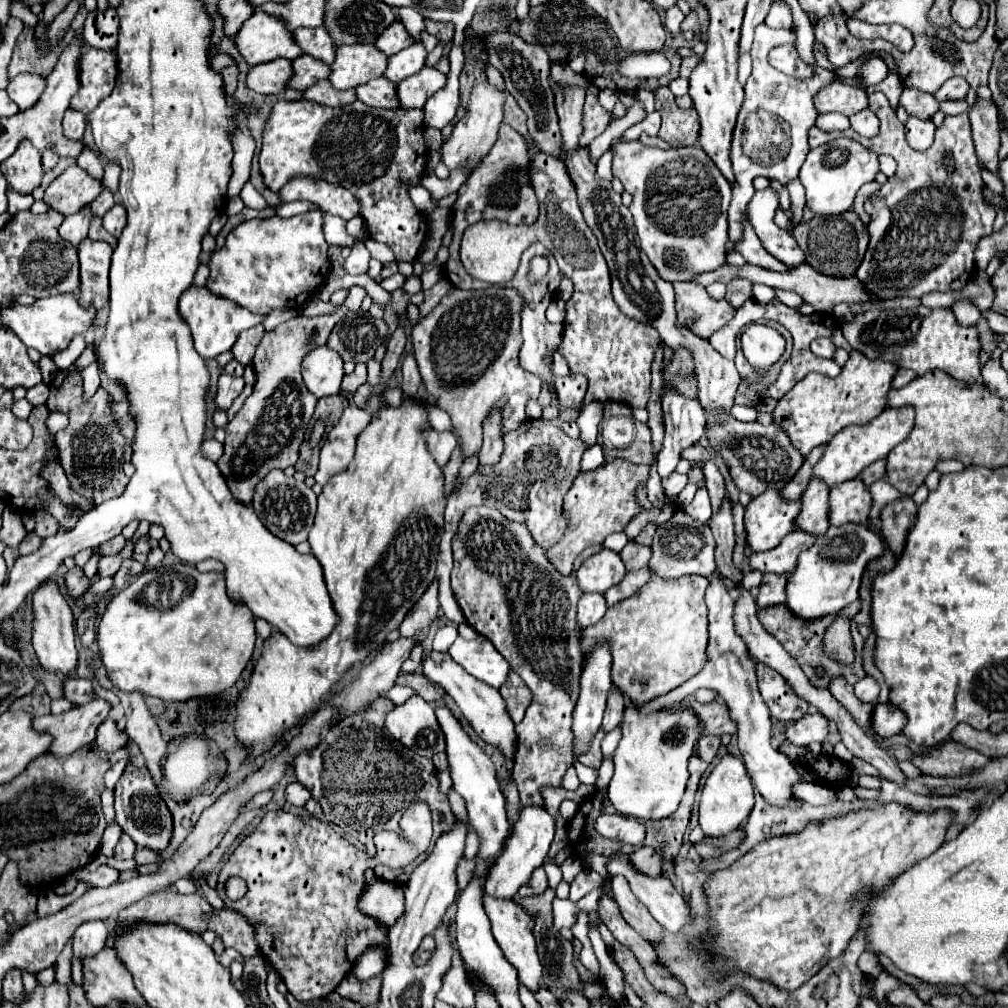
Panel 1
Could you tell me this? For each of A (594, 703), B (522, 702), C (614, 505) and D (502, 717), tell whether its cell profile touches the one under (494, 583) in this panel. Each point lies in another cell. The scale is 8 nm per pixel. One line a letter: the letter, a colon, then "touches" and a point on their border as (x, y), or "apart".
A: touches (572, 713)
B: touches (528, 687)
C: touches (554, 566)
D: touches (517, 742)

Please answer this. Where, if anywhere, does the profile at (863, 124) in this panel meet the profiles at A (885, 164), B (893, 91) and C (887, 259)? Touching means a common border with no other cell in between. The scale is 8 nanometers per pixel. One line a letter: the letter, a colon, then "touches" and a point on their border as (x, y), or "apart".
A: apart
B: apart
C: touches (878, 123)

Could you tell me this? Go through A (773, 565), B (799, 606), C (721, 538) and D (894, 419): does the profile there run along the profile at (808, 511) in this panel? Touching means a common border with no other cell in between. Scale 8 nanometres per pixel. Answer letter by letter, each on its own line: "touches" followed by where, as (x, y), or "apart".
A: touches (805, 532)
B: touches (825, 532)
C: apart
D: touches (820, 482)

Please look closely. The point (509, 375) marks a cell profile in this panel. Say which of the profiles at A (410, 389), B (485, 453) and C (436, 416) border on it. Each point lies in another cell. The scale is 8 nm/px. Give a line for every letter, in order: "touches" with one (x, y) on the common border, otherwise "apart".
A: touches (419, 370)
B: touches (482, 429)
C: touches (445, 412)

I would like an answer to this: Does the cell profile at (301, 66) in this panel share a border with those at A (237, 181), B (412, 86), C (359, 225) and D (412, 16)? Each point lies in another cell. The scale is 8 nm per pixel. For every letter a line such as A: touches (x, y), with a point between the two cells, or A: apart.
A: apart
B: apart
C: apart
D: apart

